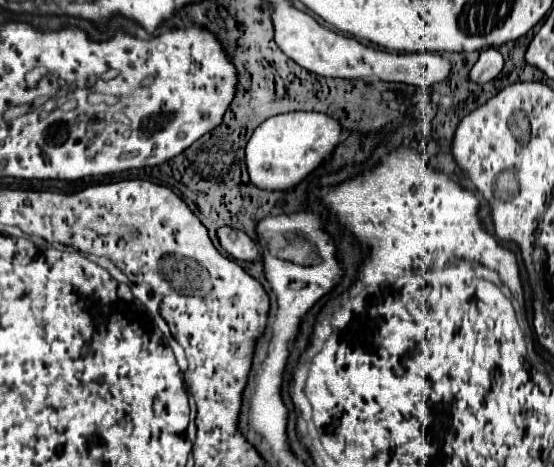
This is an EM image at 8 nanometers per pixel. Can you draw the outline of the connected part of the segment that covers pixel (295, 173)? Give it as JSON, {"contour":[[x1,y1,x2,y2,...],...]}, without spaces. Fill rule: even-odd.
{"contour":[[288,112,264,120,246,144,246,166,258,188,286,190,308,176,340,140,340,124,320,112]]}

